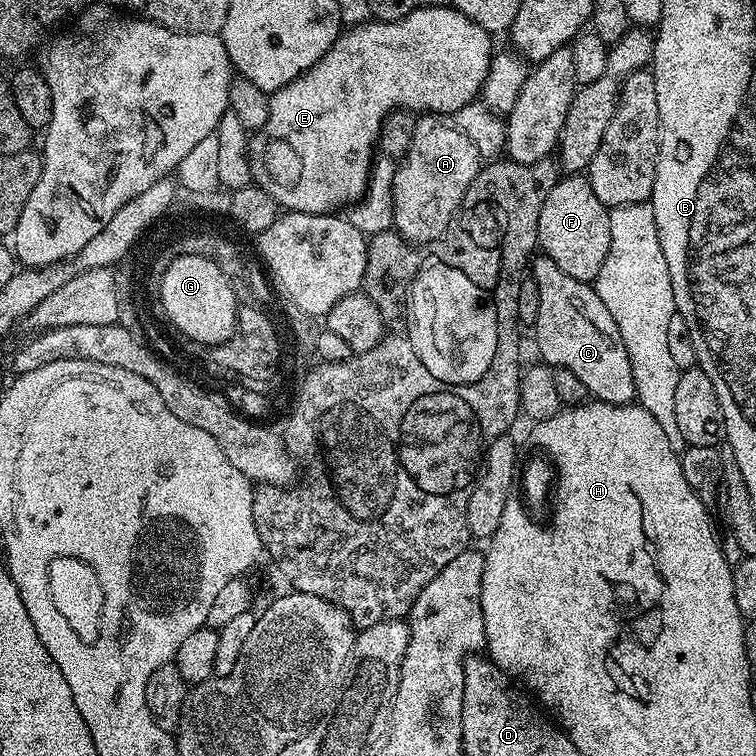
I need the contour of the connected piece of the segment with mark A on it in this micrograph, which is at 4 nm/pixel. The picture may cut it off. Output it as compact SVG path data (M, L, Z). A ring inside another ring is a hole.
M432 114L419 117L404 158L396 164L392 180L392 228L409 245L427 246L444 233L464 203L470 182L479 174L482 157L474 142L452 122Z

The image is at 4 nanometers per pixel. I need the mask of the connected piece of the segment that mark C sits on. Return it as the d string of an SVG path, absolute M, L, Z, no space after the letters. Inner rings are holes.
M543 254L537 255L531 261L530 278L538 286L538 294L540 295L540 318L538 321L538 329L540 328L539 359L552 368L565 368L572 371L581 380L582 386L586 386L588 393L597 400L604 400L607 404L633 403L636 400L636 387L634 386L634 370L630 370L630 354L626 354L626 342L622 342L622 334L618 334L618 325L615 324L614 318L610 318L610 310L606 310L606 306L602 306L602 298L598 298L595 287L587 280L570 278L570 274L565 274L562 270L558 270L558 265L554 263L554 258Z

